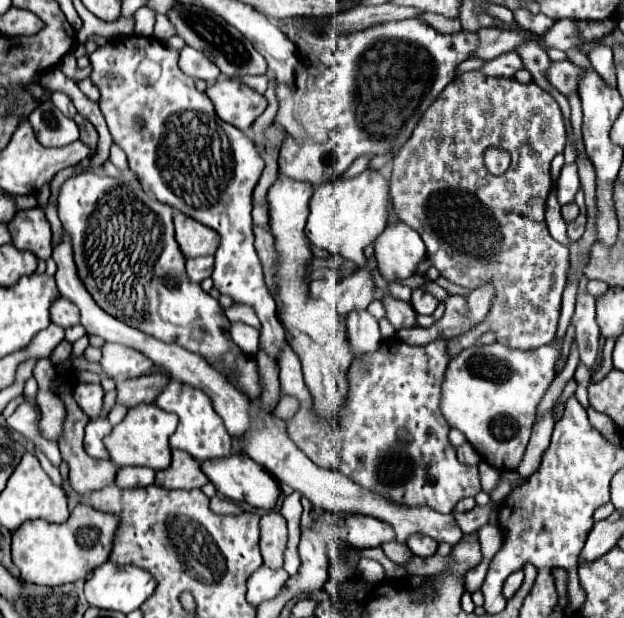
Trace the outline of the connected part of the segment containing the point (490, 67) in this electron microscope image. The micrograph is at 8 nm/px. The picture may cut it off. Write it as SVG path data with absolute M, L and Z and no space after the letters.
M506 52L498 58L492 58L488 60L482 68L478 68L484 76L508 76L512 78L516 70L522 68L522 60L516 52Z

